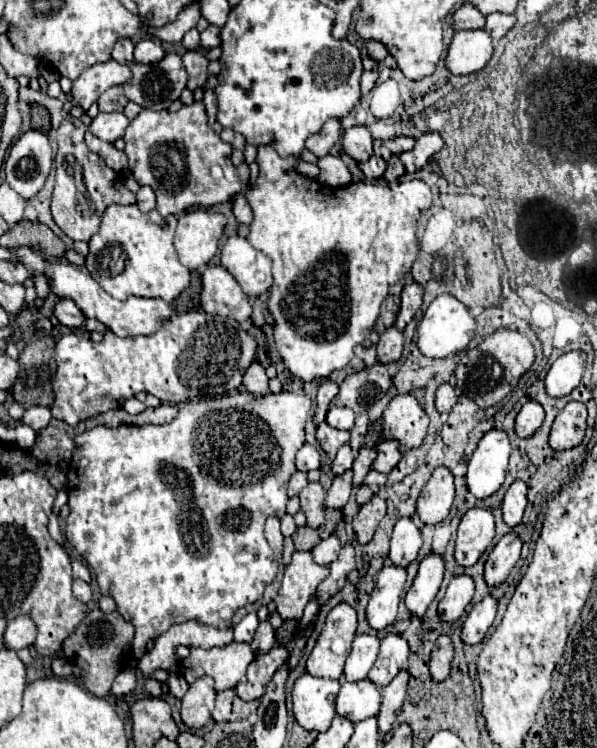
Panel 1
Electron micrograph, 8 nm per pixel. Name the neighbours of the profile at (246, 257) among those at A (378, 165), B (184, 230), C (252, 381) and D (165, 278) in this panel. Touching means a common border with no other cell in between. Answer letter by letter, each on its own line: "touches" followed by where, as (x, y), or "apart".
A: apart
B: touches (219, 249)
C: apart
D: apart

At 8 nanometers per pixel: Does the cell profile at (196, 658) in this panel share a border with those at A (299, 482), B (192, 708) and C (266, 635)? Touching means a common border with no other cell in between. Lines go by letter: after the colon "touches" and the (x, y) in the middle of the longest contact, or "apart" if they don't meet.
A: apart
B: touches (209, 676)
C: touches (251, 649)

